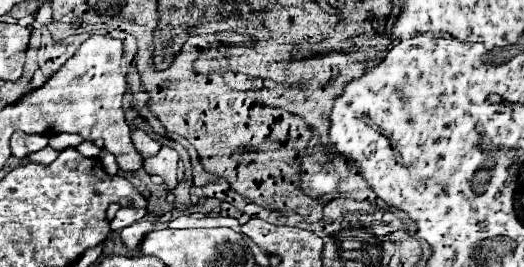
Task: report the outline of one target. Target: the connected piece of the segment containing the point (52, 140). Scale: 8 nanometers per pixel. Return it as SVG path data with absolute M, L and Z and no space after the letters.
M57 133L49 137L49 145L55 147L57 151L63 151L65 147L77 147L83 139L79 135L71 135L71 133Z

